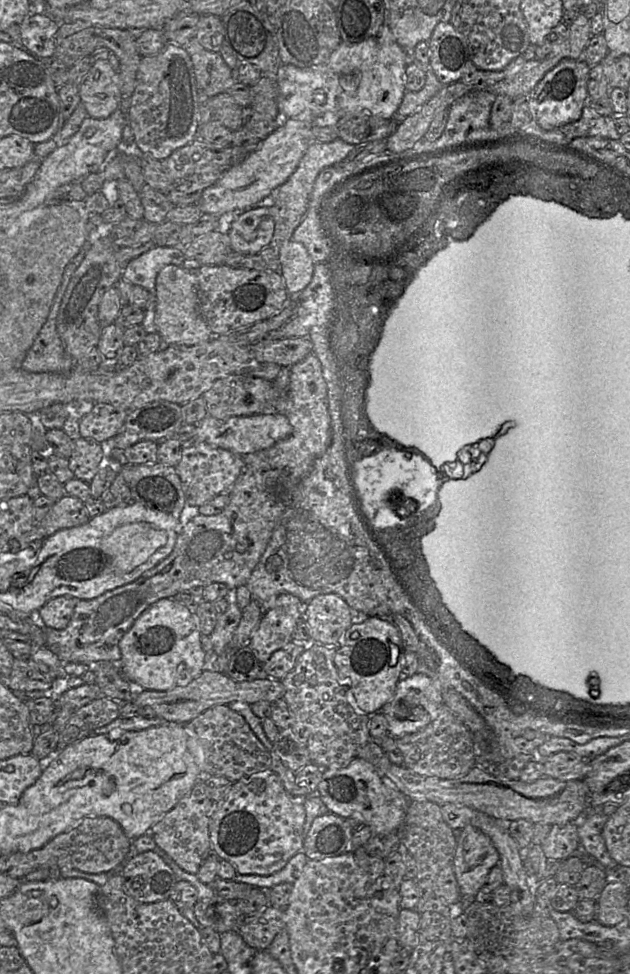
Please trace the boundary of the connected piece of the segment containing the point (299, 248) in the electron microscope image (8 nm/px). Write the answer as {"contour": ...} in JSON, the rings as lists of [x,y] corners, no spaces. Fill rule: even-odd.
{"contour":[[[293,239],[283,241],[279,247],[280,273],[285,281],[291,299],[298,295],[310,283],[315,262],[307,248]]]}

